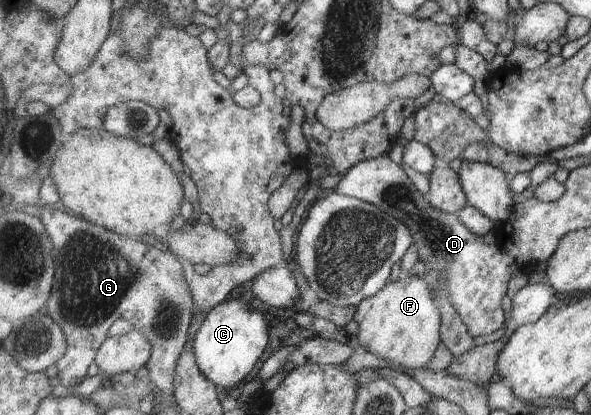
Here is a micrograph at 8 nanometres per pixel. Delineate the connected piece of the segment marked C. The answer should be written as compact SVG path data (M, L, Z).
M238 300L224 301L209 313L195 334L195 356L205 376L224 392L233 388L233 394L244 379L254 371L254 365L264 355L270 337L268 323L262 313L252 311L250 303Z

